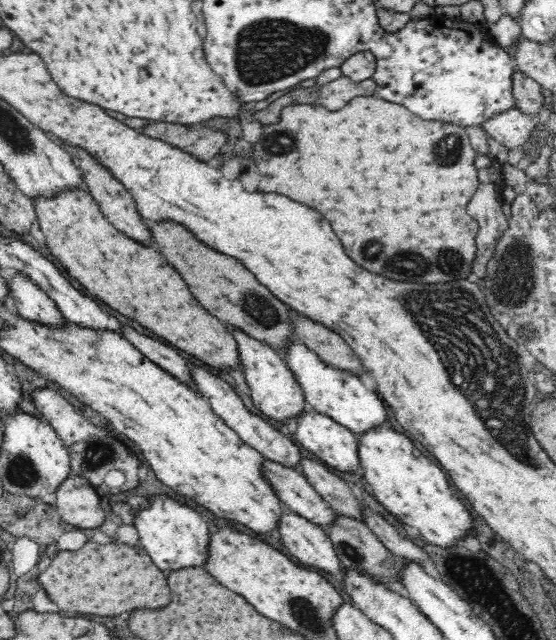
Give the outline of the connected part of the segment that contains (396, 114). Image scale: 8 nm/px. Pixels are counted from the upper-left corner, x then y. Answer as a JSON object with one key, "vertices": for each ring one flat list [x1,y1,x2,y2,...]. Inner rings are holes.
{"vertices":[[355,97,339,111,327,111,325,107,317,105,297,104,288,105,282,112,281,121,277,125,262,127,263,132,252,146,252,158,257,165,261,183,259,191,265,193,281,193,293,197,293,201,301,201,313,209,317,209,335,229,339,239,345,245,345,253,353,257,361,267,385,275,395,281,415,281,415,283,451,283,459,279,467,279,471,273,471,265,475,259,475,235,477,235,477,221,465,213,465,207,471,195,477,191,479,179,475,168,475,148,470,144,470,139,464,127,439,120,424,120,413,115,409,109,397,103,389,103,385,99,375,97]]}

